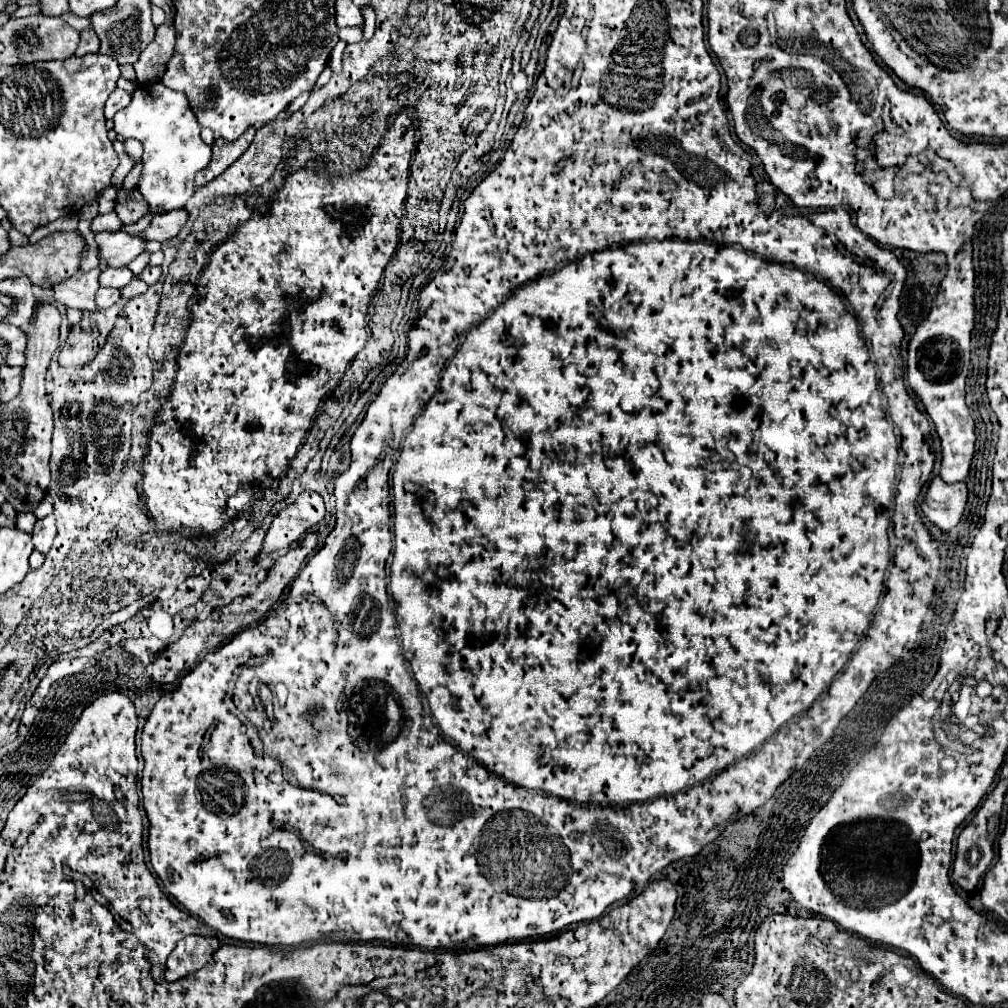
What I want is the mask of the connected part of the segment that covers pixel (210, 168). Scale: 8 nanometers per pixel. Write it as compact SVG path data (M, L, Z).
M249 127L235 141L225 141L225 139L219 139L217 137L215 143L211 145L211 149L213 149L213 155L211 157L213 159L211 159L211 163L203 171L199 171L199 175L195 175L195 183L199 187L203 187L205 183L209 183L217 175L221 175L233 161L237 161L245 153L245 149L251 145L253 137L255 137L255 127Z

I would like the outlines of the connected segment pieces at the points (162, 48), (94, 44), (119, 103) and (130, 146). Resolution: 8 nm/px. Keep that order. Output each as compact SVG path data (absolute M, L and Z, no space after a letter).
M167 21L161 27L157 27L153 43L141 53L139 61L133 65L137 73L137 81L141 85L155 83L163 77L165 65L173 55L173 47L175 47L175 27L171 21Z
M91 27L83 29L79 35L81 35L81 41L79 41L79 47L77 47L77 51L75 51L77 57L83 57L83 55L87 55L87 53L99 51L99 39L97 39L97 35L95 35L95 31L93 31Z
M115 89L111 95L109 95L109 99L107 99L107 105L105 105L105 117L107 119L113 119L113 115L117 113L117 111L121 111L123 107L127 107L127 103L131 101L131 95L127 93L127 91L123 91L123 89Z
M125 139L125 141L123 141L123 145L125 145L125 153L127 153L133 161L141 161L143 147L141 147L141 143L139 143L139 141L135 141L135 139Z

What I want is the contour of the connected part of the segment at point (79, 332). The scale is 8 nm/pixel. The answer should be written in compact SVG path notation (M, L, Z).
M117 307L97 309L97 311L81 311L83 319L79 325L73 325L67 337L67 343L59 349L59 365L61 367L85 367L89 365L99 349L105 345L109 331L119 317Z

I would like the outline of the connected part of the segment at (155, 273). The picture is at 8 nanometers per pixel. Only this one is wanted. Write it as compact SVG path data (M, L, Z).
M145 267L145 269L137 275L137 279L145 281L147 285L153 285L153 283L159 279L159 275L161 275L161 269L159 269L159 267Z

